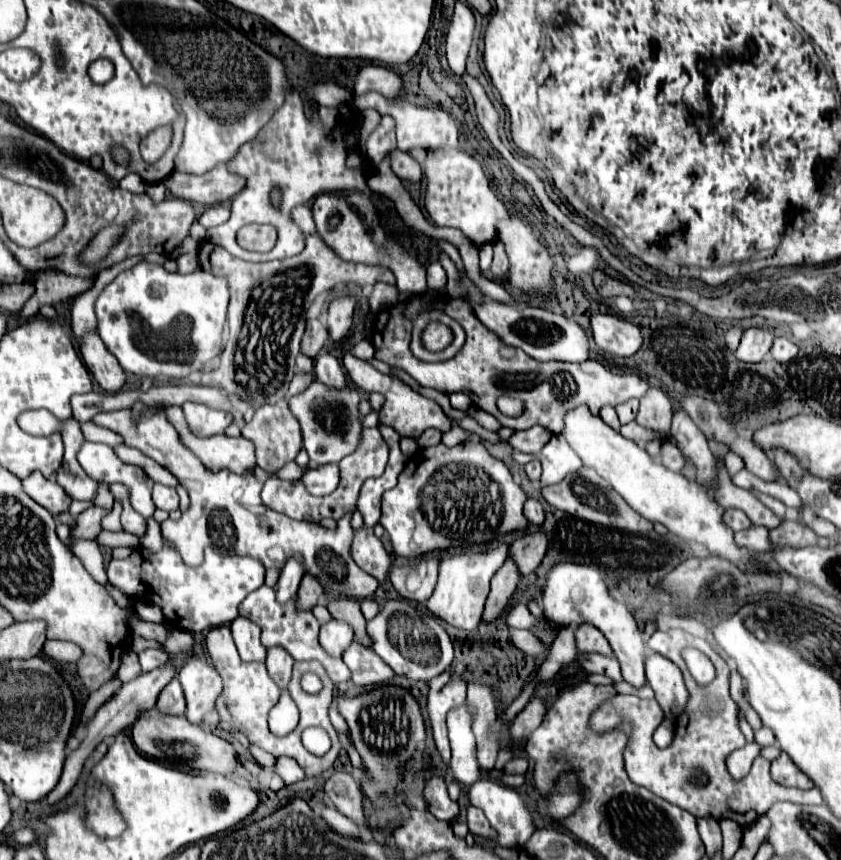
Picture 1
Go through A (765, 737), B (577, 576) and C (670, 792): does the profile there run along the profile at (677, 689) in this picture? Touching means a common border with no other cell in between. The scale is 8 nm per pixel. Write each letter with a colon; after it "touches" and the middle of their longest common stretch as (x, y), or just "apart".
A: apart
B: touches (644, 668)
C: touches (681, 672)

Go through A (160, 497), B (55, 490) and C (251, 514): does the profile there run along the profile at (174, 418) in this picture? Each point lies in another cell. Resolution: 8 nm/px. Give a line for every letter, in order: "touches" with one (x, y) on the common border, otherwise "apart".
A: apart
B: apart
C: touches (196, 456)

